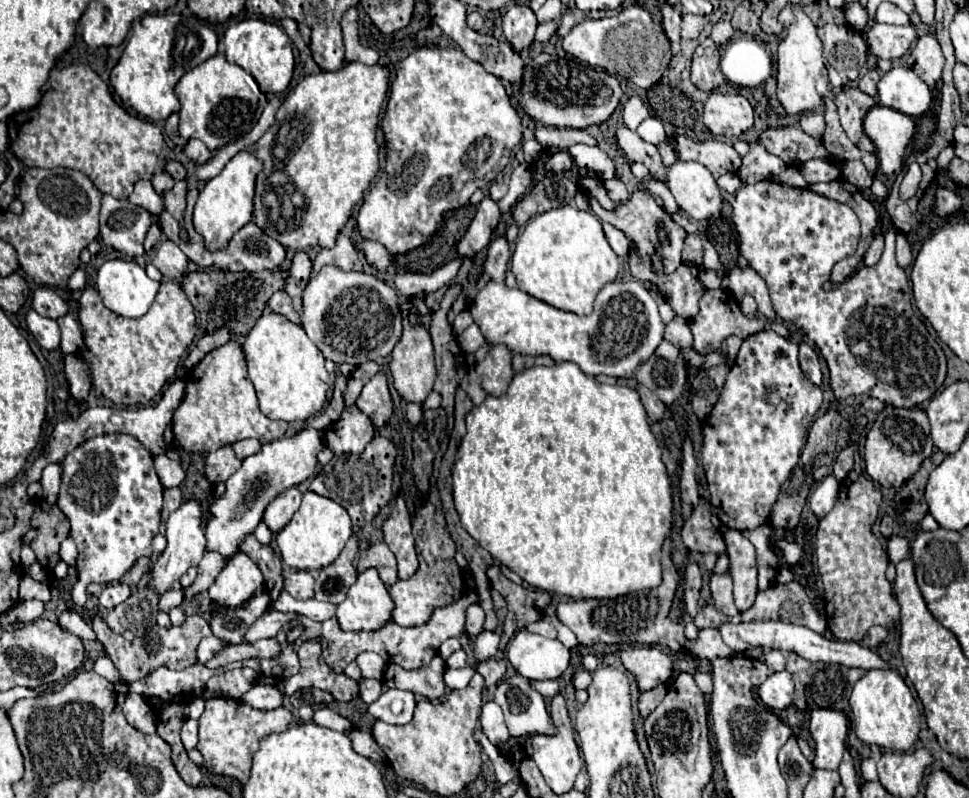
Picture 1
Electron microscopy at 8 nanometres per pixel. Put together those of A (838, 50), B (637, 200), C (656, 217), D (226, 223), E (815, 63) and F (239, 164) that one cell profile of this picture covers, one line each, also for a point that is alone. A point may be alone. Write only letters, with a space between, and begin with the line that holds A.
A
B C
D F
E

